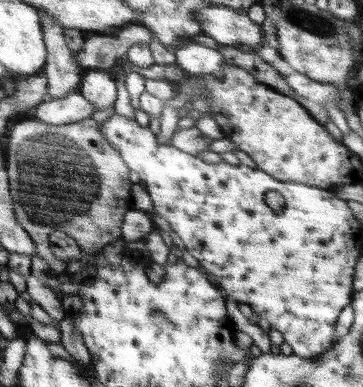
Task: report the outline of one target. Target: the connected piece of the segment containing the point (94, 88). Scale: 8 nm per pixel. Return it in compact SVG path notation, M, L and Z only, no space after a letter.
M86 70L80 80L78 91L95 105L95 110L107 110L115 104L115 80L104 70Z

